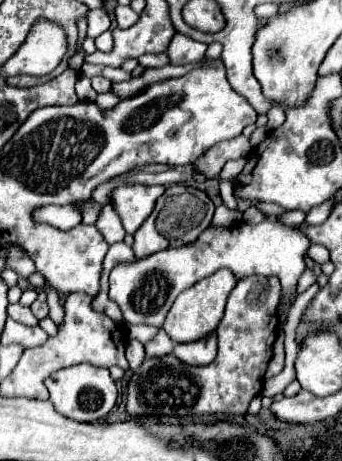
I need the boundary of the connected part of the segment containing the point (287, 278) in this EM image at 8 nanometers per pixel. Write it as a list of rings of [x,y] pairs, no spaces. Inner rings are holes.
[[[263,221],[259,225],[239,223],[239,227],[227,227],[227,229],[211,227],[207,229],[207,233],[203,233],[203,237],[199,237],[199,241],[195,241],[195,245],[185,245],[183,249],[165,249],[151,257],[137,259],[135,263],[117,265],[109,275],[111,283],[109,299],[121,307],[125,323],[129,325],[143,323],[143,325],[161,327],[179,293],[193,287],[199,279],[215,273],[217,269],[227,267],[235,273],[237,279],[247,275],[279,277],[282,295],[278,315],[283,328],[286,323],[283,318],[284,316],[287,318],[291,307],[291,293],[295,291],[297,281],[305,271],[305,251],[309,243],[311,241],[301,231],[285,227],[275,221]],[[284,306],[287,306],[285,312],[282,310]]]

